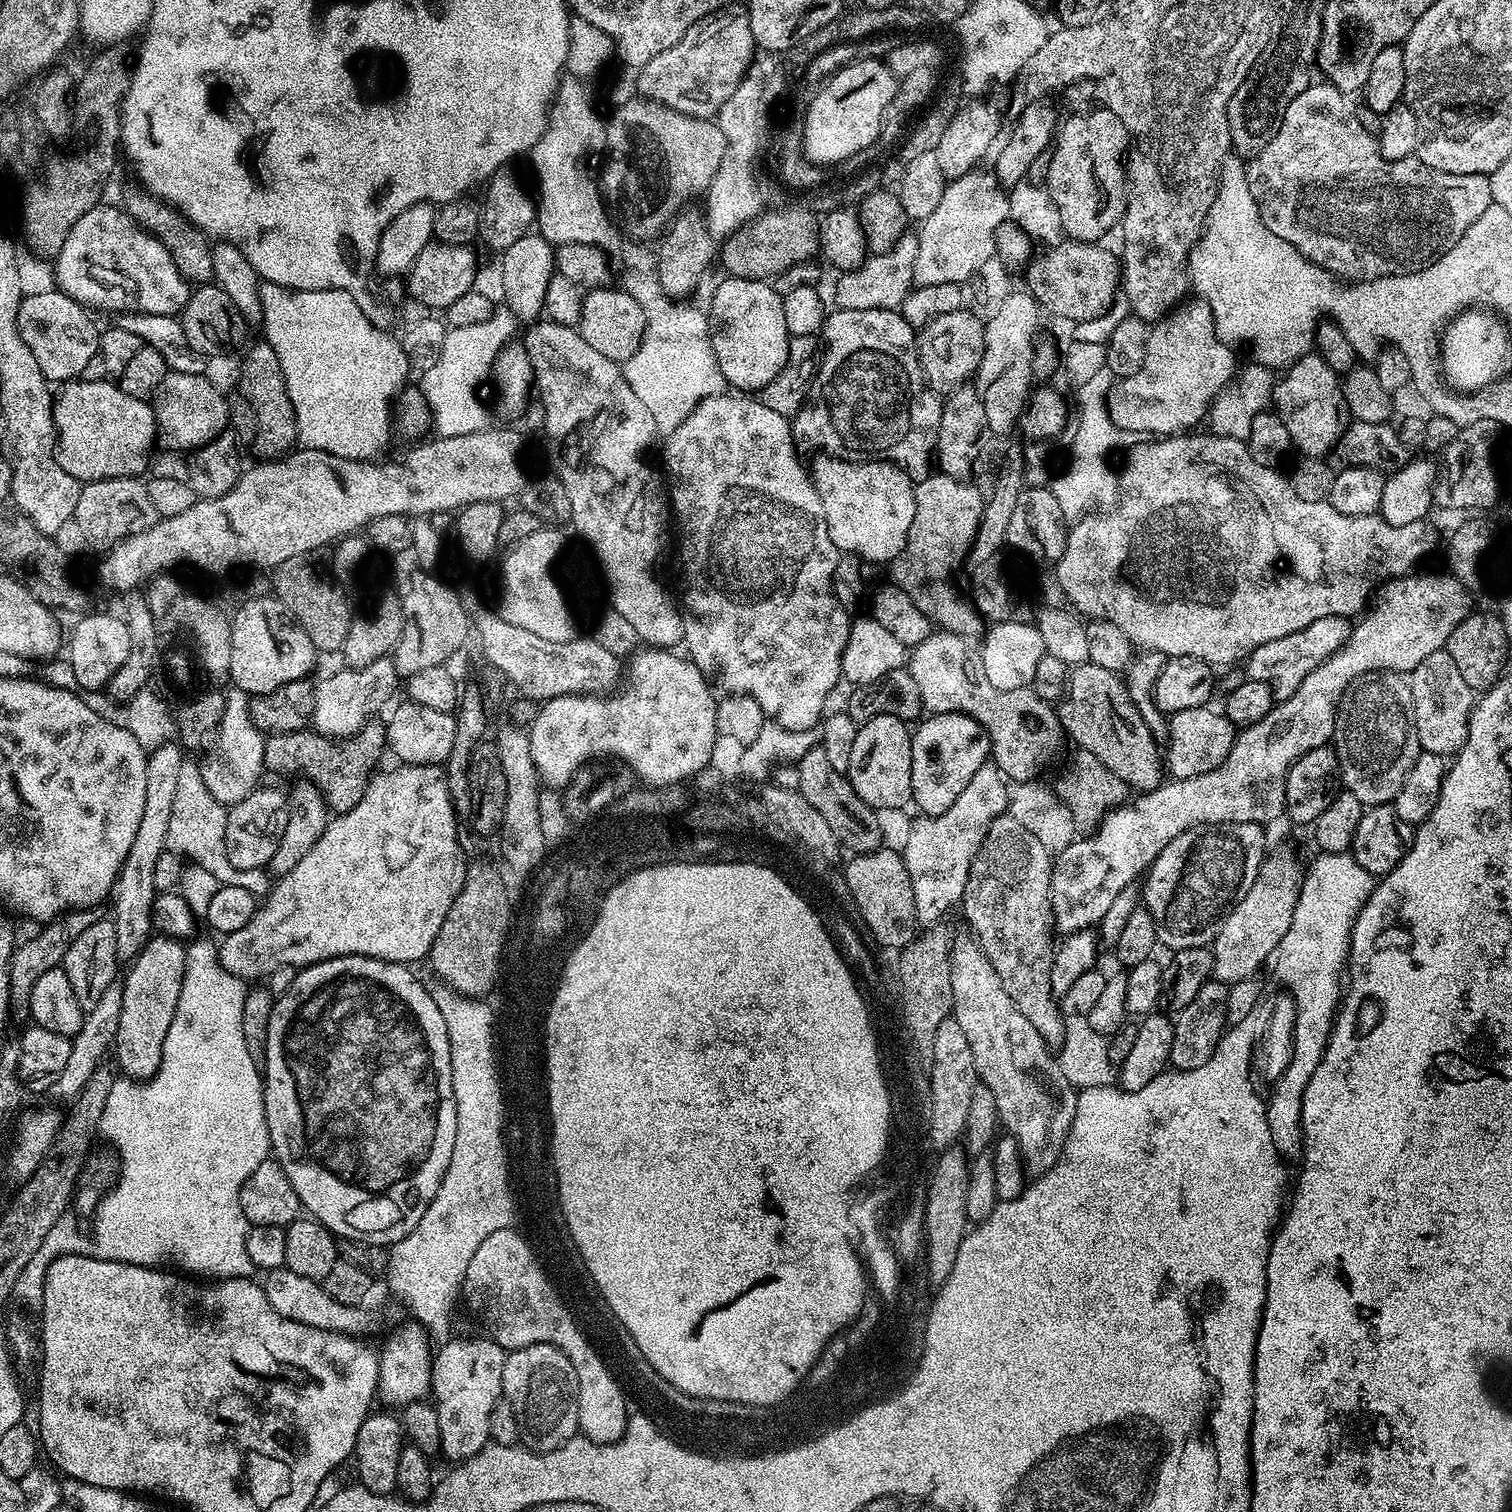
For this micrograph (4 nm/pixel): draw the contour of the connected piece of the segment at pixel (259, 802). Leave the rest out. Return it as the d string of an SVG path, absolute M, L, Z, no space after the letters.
M256 787L248 797L228 808L226 855L238 870L254 872L271 865L286 830L290 800L276 788Z

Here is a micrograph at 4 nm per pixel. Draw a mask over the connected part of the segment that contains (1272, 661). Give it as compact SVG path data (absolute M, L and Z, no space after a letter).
M1327 616L1318 618L1318 622L1310 622L1310 626L1294 634L1286 634L1286 638L1266 642L1248 653L1246 657L1247 679L1272 685L1272 693L1277 701L1290 698L1290 694L1294 694L1294 690L1302 686L1302 678L1306 678L1310 670L1314 670L1326 658L1333 656L1348 641L1349 631L1350 624L1345 617Z

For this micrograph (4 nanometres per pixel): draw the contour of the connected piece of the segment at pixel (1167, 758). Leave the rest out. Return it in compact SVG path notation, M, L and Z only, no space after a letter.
M1207 705L1188 707L1186 710L1175 712L1169 717L1170 730L1168 744L1165 743L1164 746L1164 761L1167 773L1173 779L1185 780L1188 777L1197 777L1198 774L1209 773L1210 770L1220 766L1229 756L1232 744L1238 738L1238 730L1221 711L1214 712L1211 708Z

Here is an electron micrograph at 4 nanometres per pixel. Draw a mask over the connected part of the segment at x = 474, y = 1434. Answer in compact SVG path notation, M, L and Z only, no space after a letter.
M484 1336L445 1339L432 1362L431 1393L438 1425L441 1426L440 1450L443 1459L456 1460L452 1462L469 1460L485 1448L490 1440L490 1414L502 1400L502 1366L506 1350L495 1340Z

